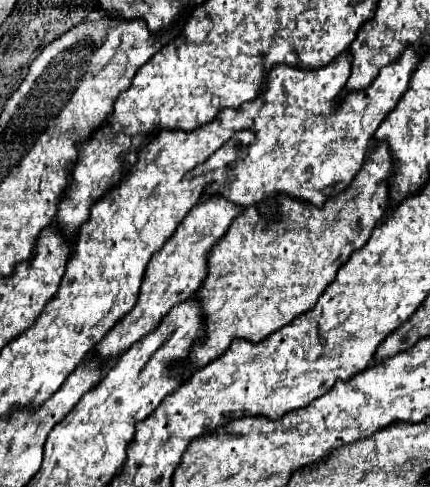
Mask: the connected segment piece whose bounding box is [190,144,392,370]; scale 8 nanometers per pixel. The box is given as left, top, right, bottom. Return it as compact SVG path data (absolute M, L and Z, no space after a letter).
M378 144L378 146L374 146L374 150L370 152L370 158L368 158L366 166L362 166L362 170L354 176L352 184L350 184L346 190L342 190L340 194L332 196L322 208L308 206L306 202L300 202L300 200L296 200L296 198L278 198L278 212L282 212L282 216L280 216L282 220L278 220L278 222L268 222L268 220L264 220L264 218L258 214L258 210L256 210L254 206L250 206L250 208L246 208L242 214L238 214L238 216L234 218L234 222L230 224L230 228L226 230L226 234L222 236L222 242L218 242L218 246L214 244L214 246L210 248L210 252L208 252L208 276L206 276L206 280L202 282L202 286L200 286L198 292L196 292L196 298L198 298L198 302L202 302L202 312L204 312L204 316L206 316L206 342L198 342L198 346L194 346L194 358L190 358L190 370L198 370L198 368L206 366L208 362L212 362L212 358L222 356L222 354L228 350L230 342L236 340L236 338L242 338L242 340L248 340L248 342L254 342L254 344L256 344L256 342L262 342L266 336L270 336L270 334L276 332L278 328L282 328L282 326L286 326L288 322L292 322L296 316L300 316L300 314L312 310L312 308L316 306L320 294L326 290L326 286L336 278L338 268L350 258L352 252L356 252L358 248L362 248L362 246L368 242L372 230L374 230L374 228L378 226L378 222L384 218L384 214L386 214L386 210L388 210L388 176L390 176L390 174L392 174L390 150L388 150L386 144Z

